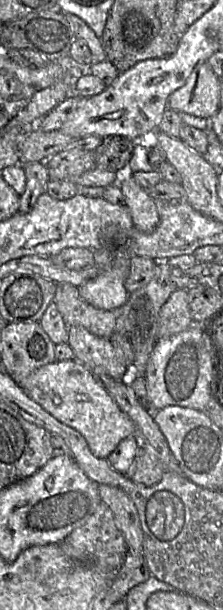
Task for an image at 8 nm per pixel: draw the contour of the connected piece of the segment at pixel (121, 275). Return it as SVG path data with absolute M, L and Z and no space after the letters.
M123 242L123 253L113 257L110 265L97 277L78 287L82 299L104 310L113 310L125 304L130 293L124 282L129 274L131 257L126 242Z

